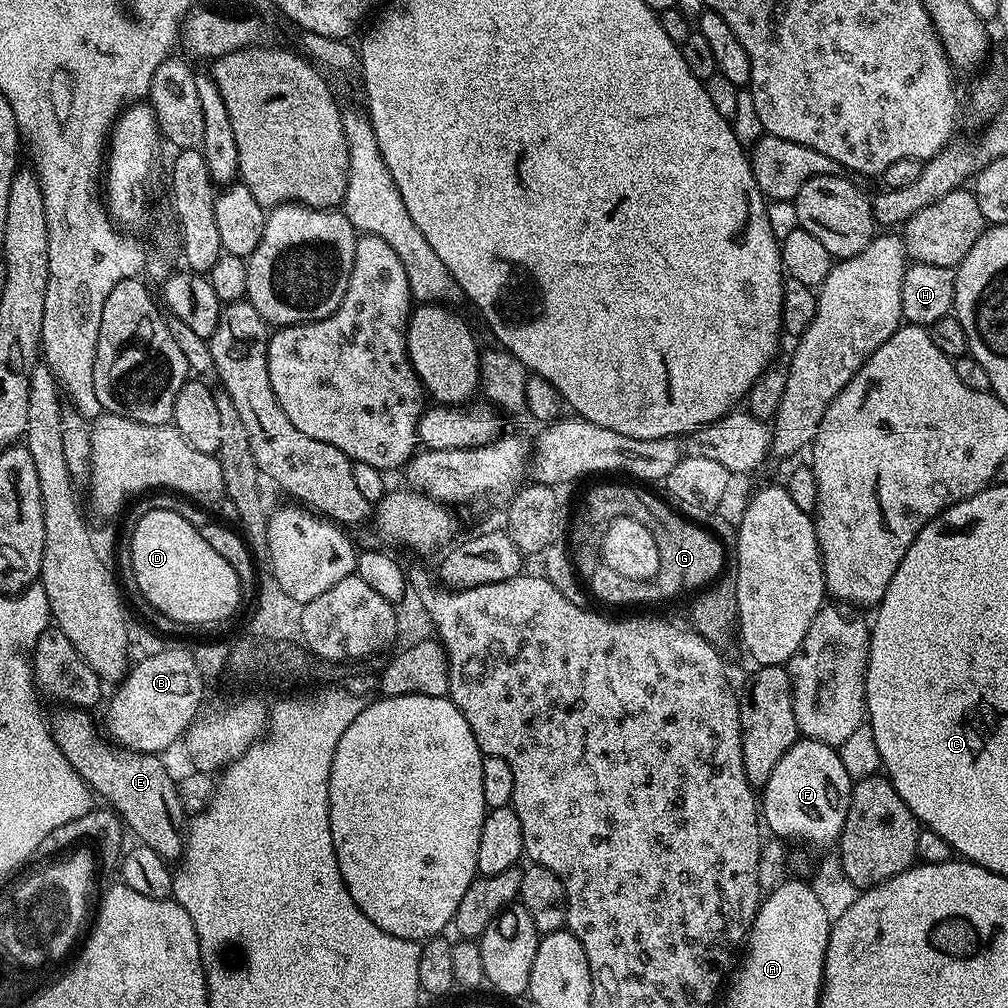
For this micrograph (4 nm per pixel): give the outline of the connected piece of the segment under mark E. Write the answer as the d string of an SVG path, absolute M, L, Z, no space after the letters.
M60 711L64 712L58 713L53 720L51 717L50 731L66 762L74 766L76 773L87 782L99 799L100 796L104 799L101 801L111 805L130 829L131 835L133 832L137 836L135 839L139 843L150 846L150 850L157 852L164 860L179 861L183 857L186 843L186 832L182 827L186 813L179 798L177 781L170 778L159 755L132 752L129 748L121 748L109 742L103 735L100 737L87 711Z

